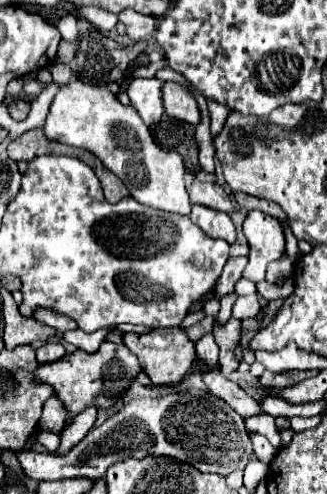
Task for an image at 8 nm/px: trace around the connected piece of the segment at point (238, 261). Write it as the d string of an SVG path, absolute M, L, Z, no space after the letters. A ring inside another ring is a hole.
M231 257L227 263L225 263L225 269L217 281L217 287L215 287L215 297L223 297L227 293L233 293L233 285L235 281L241 279L241 273L243 269L247 267L247 257Z

